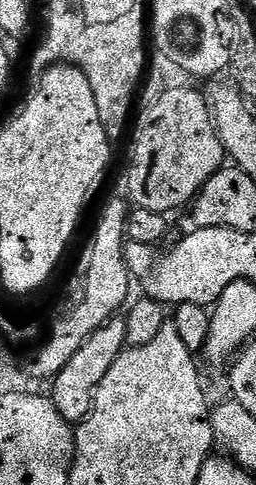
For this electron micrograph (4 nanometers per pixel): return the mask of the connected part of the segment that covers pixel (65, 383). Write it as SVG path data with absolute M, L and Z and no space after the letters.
M123 319L108 321L93 335L89 335L89 339L85 339L81 351L77 351L77 355L73 355L73 359L69 359L69 363L65 363L65 367L61 367L61 371L53 378L52 385L55 386L49 390L51 402L55 404L57 411L61 411L64 419L72 423L82 423L89 416L101 379L109 375L109 369L113 367L114 361L127 348L125 320Z

